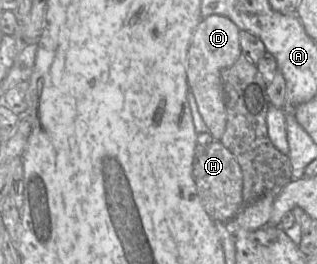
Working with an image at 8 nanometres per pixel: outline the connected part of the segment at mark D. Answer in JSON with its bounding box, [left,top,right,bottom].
[186,16,241,140]

